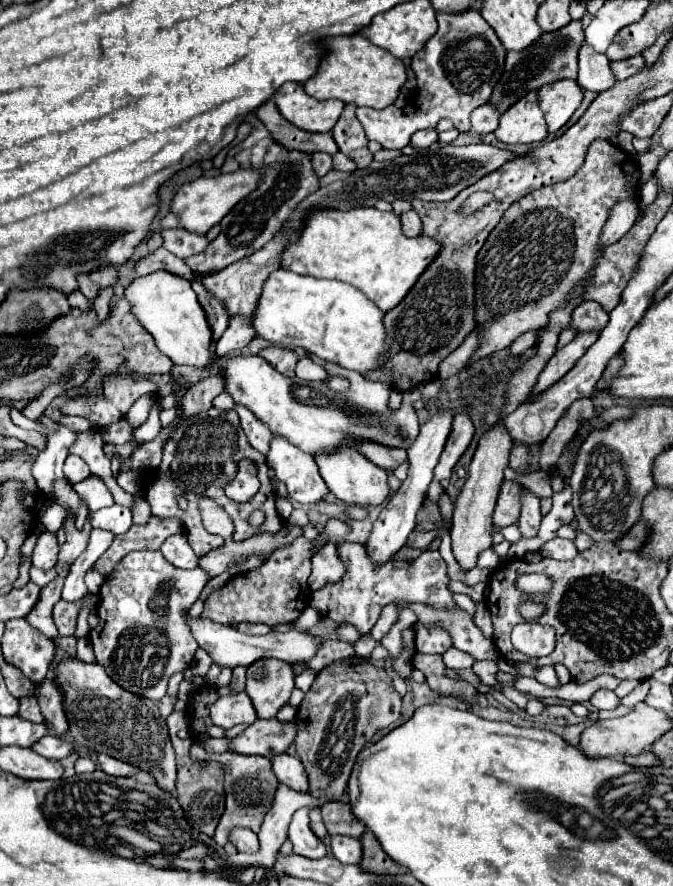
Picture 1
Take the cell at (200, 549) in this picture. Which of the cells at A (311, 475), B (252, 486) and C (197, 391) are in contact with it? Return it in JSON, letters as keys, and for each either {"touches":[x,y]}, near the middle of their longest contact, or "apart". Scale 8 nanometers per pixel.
{"A":{"touches":[267,464]},"B":{"touches":[229,481]},"C":{"touches":[196,414]}}

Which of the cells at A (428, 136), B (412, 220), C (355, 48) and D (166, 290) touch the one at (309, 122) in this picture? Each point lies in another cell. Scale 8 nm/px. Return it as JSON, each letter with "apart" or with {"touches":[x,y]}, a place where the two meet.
{"A":"apart","B":"apart","C":{"touches":[321,99]},"D":"apart"}

